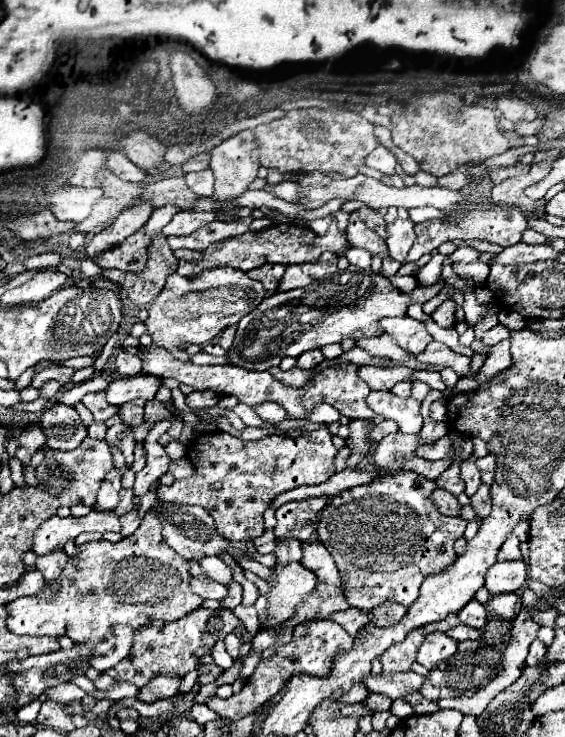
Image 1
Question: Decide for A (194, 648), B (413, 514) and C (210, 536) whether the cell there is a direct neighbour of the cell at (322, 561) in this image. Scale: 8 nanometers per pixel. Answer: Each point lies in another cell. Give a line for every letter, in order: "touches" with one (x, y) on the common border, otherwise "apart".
A: apart
B: touches (337, 571)
C: apart

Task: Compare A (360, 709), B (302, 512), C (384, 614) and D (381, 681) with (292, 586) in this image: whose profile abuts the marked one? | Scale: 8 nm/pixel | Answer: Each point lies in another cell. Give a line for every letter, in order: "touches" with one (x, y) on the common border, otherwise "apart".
A: apart
B: apart
C: apart
D: apart

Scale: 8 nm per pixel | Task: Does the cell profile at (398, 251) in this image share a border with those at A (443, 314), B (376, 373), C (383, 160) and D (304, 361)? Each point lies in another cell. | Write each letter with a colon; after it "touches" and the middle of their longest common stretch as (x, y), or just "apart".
A: apart
B: apart
C: apart
D: apart

